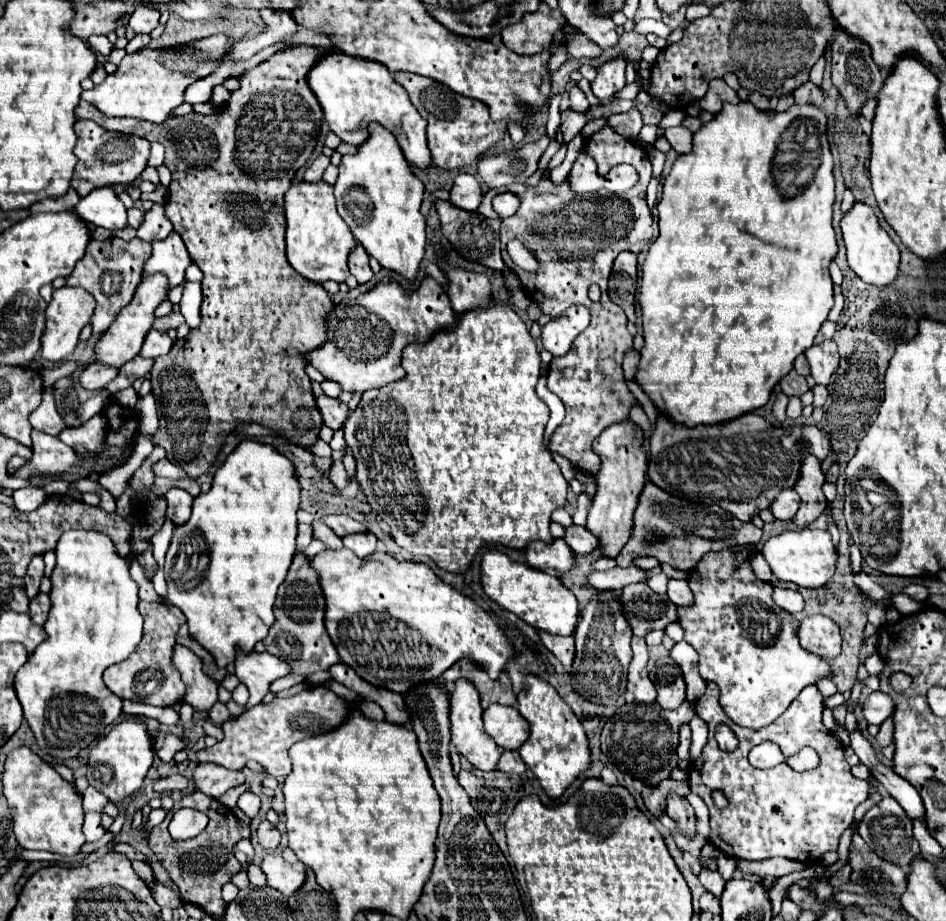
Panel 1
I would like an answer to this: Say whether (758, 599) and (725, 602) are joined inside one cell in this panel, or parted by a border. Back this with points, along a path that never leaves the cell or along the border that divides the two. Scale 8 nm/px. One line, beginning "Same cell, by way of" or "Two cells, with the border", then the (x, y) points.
Same cell, by way of (742, 601)

